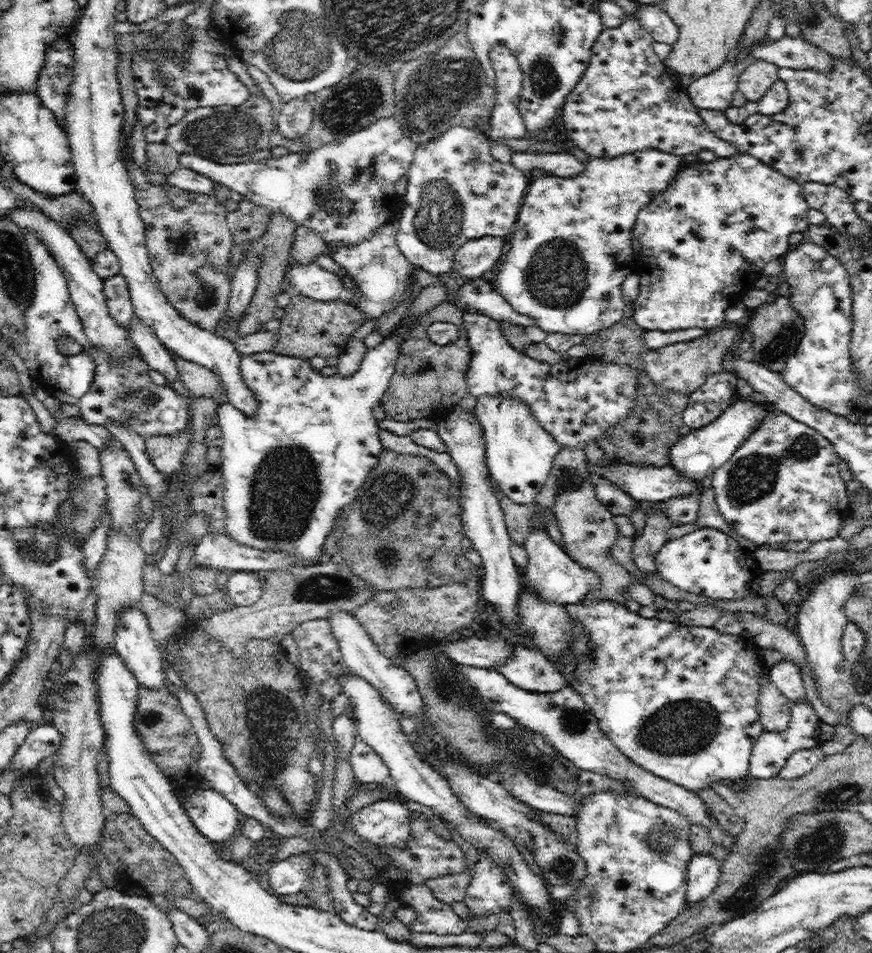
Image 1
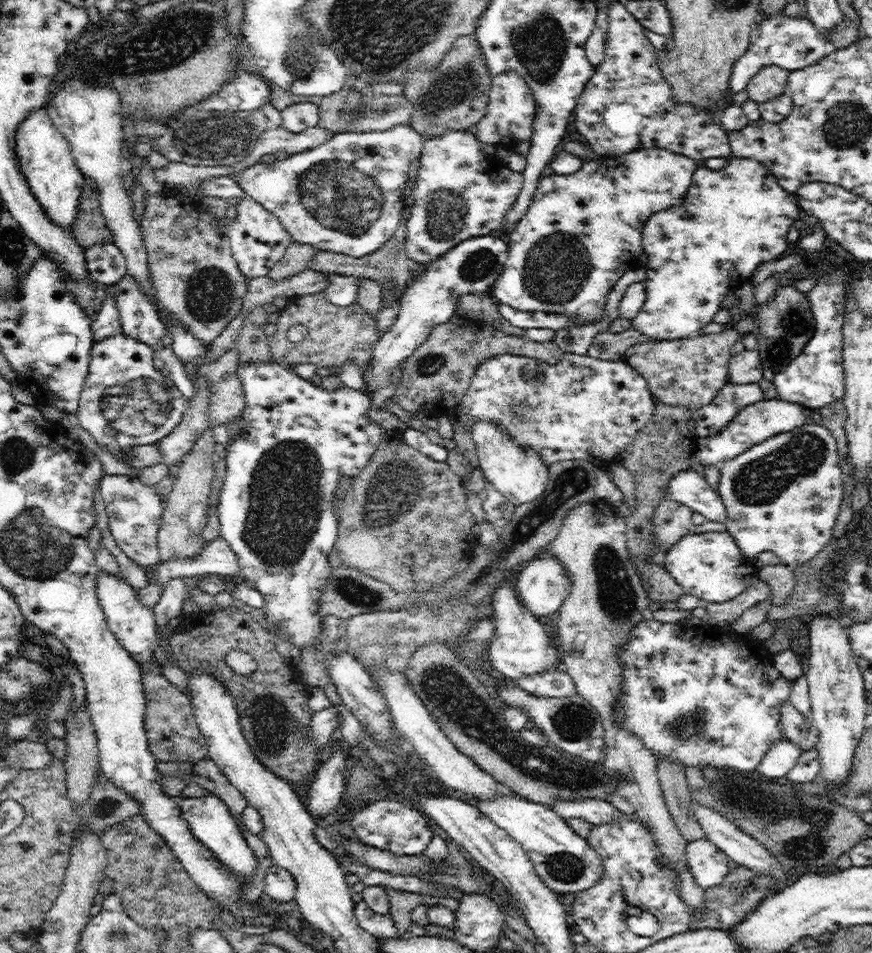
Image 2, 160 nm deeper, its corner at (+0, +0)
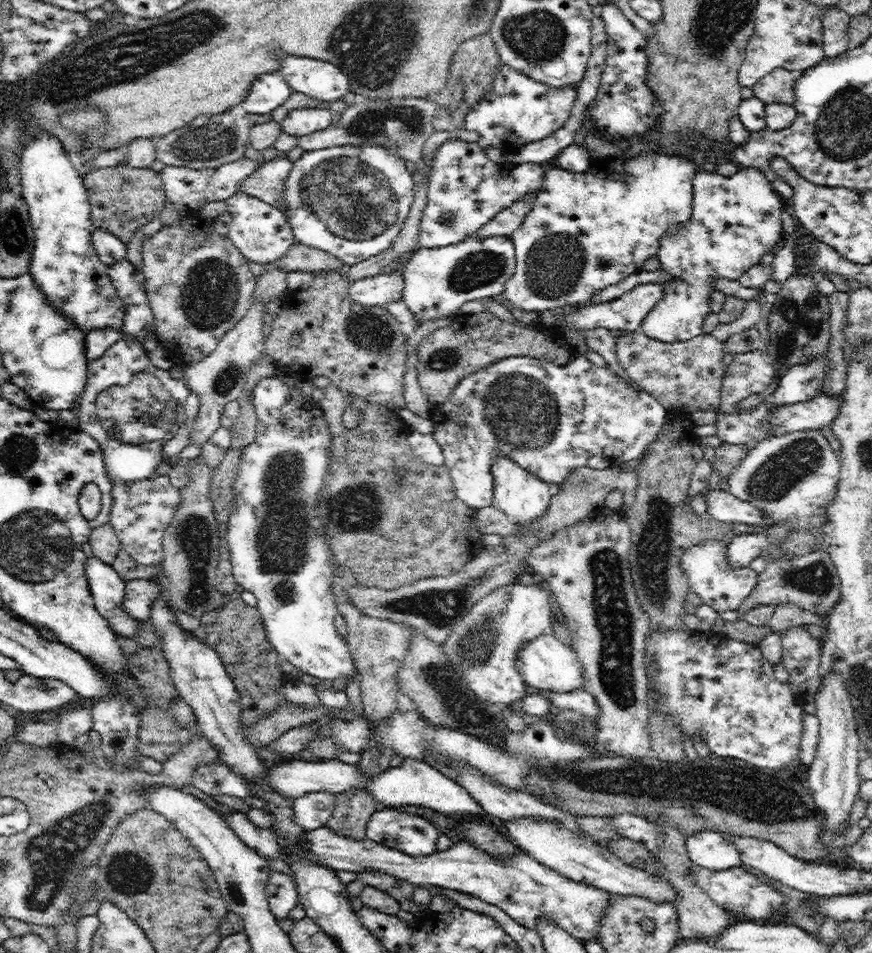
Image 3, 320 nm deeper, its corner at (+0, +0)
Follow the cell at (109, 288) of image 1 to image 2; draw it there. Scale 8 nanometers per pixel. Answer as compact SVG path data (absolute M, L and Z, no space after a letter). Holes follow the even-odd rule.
M115 284L106 285L106 288L104 305L91 325L95 343L123 333L122 323L120 323L120 311L118 311L118 303L116 303L118 299L116 299Z

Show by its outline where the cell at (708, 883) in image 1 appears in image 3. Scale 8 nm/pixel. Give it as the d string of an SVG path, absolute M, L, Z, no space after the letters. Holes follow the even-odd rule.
M705 830L686 840L689 859L694 865L721 871L741 864L741 855L726 833Z

